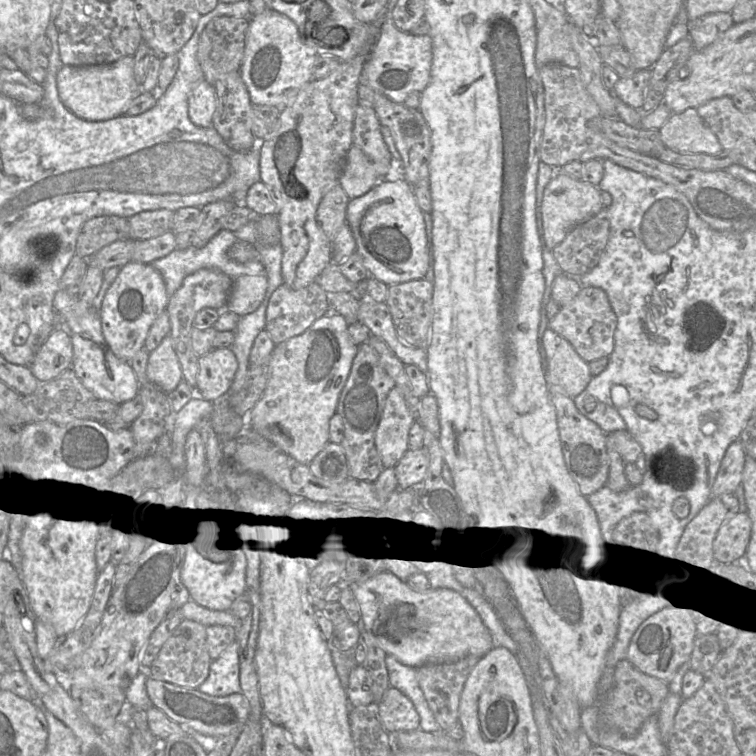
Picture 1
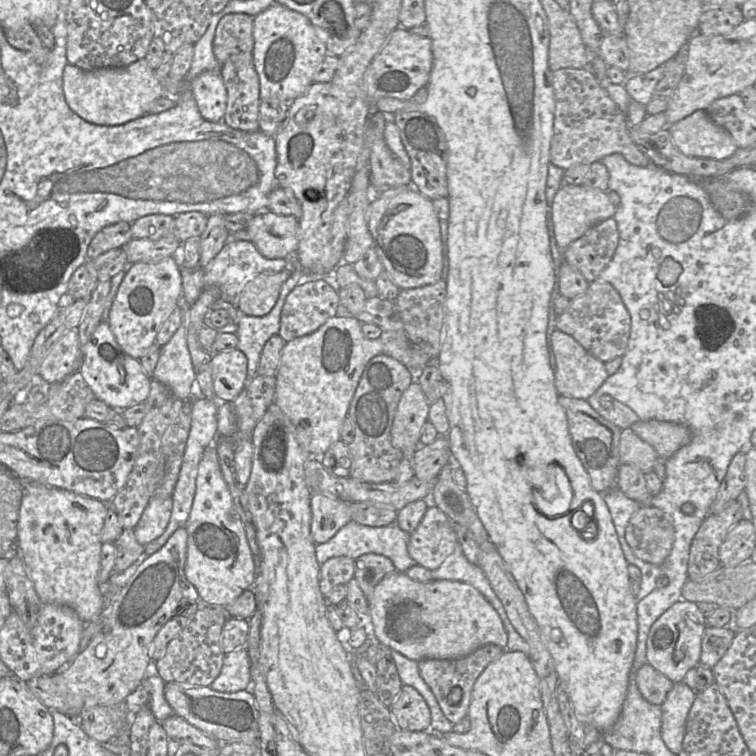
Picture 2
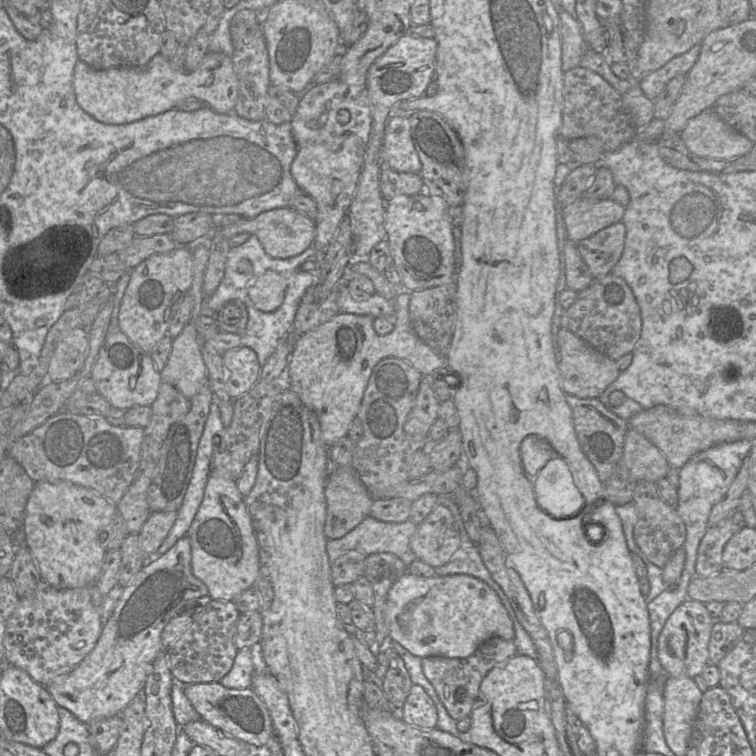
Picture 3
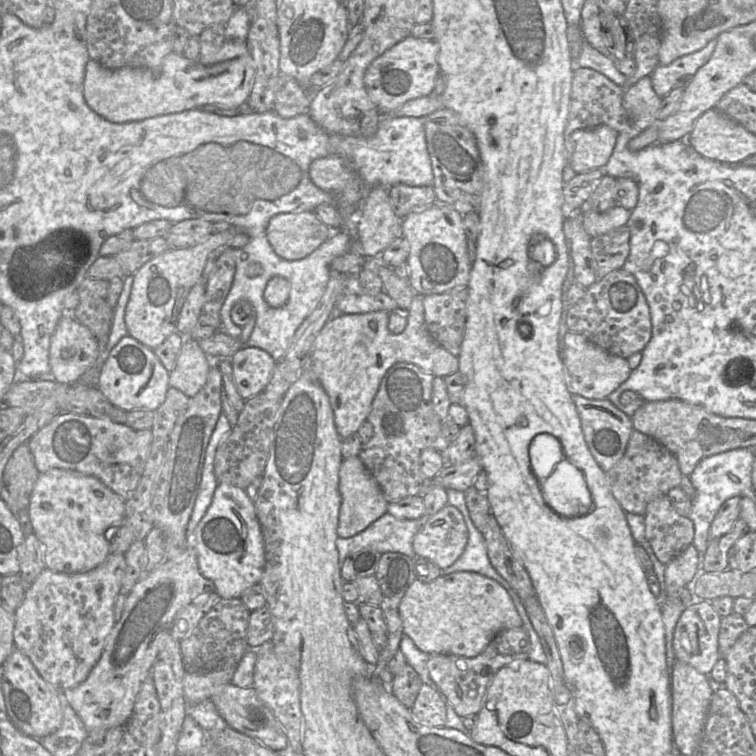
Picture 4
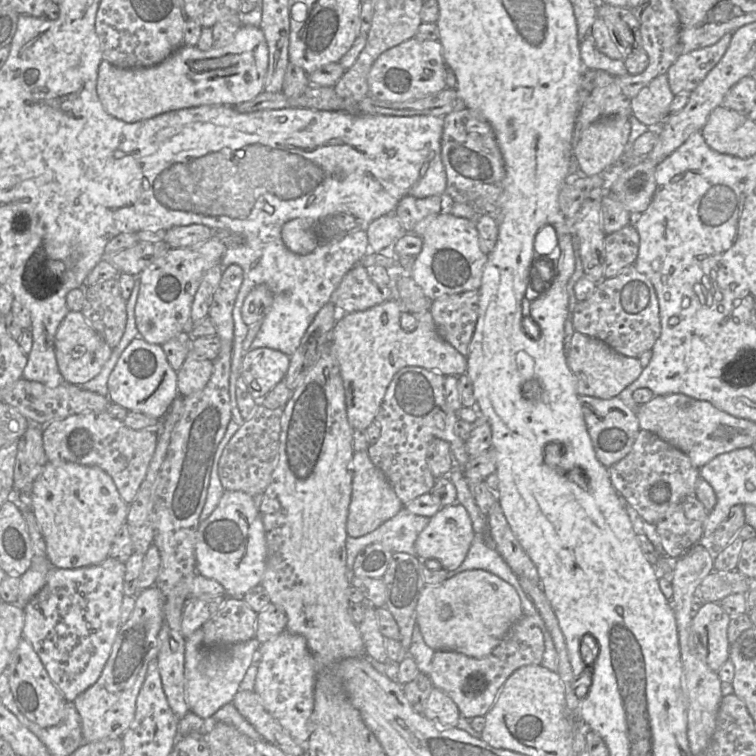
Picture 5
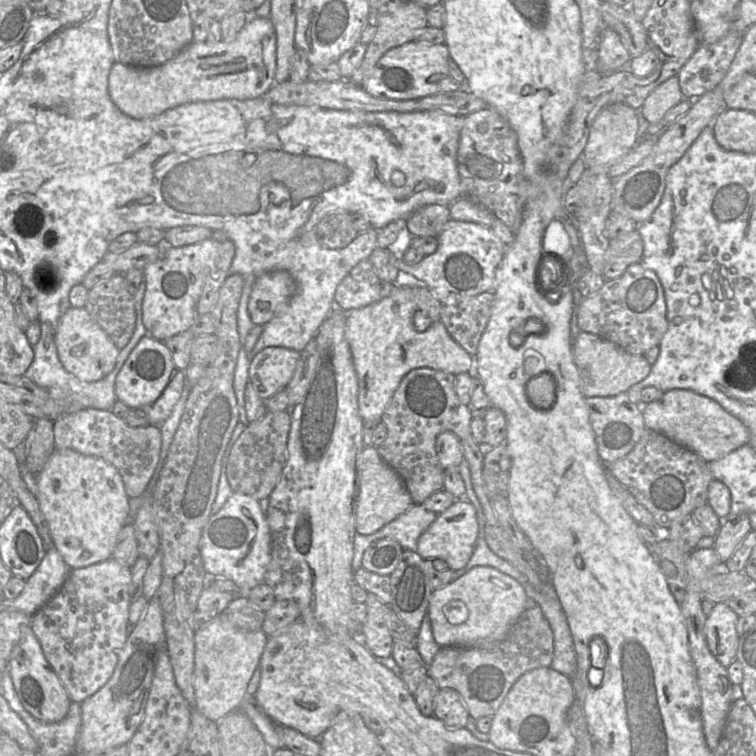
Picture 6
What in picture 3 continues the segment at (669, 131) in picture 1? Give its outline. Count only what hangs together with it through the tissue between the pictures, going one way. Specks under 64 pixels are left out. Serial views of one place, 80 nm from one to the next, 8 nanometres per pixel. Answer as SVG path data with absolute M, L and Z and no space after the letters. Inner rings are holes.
M712 109L691 118L679 133L694 155L716 160L732 160L748 154L754 143L729 126Z

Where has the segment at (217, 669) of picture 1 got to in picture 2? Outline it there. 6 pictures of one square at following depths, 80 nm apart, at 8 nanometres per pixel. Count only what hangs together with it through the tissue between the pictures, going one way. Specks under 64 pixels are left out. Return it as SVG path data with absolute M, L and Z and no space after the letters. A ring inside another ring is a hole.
M246 647L236 648L226 653L223 665L210 688L218 692L245 690L250 682L250 660Z

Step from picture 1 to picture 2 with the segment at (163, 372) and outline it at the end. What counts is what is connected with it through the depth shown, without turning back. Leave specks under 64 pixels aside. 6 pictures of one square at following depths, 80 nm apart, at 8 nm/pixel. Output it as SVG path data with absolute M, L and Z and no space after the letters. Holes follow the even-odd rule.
M180 326L171 339L160 348L160 355L154 368L152 379L166 386L173 395L184 400L189 396L199 398L196 393L196 375L192 365L191 356L187 346L186 328Z

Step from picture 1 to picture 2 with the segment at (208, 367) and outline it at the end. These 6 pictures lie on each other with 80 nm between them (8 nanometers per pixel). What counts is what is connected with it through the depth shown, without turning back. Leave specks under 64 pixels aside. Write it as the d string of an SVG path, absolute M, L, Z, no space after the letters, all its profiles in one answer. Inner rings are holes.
M237 348L215 352L210 367L216 403L232 402L249 380L246 355Z

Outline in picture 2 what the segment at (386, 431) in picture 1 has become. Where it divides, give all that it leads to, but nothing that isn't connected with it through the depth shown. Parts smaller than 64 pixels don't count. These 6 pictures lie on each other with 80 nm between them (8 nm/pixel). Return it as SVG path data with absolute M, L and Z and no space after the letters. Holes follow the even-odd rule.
M414 381L402 394L391 429L392 445L403 453L405 459L412 459L419 442L423 426L428 422L430 402L425 397L419 384Z

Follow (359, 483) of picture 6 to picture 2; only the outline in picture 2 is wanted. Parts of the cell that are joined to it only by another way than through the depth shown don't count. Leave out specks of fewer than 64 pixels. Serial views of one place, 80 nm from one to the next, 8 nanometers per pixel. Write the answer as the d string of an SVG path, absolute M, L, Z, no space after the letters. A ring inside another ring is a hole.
M313 493L311 507L311 537L316 544L330 540L351 520L350 503L324 495Z

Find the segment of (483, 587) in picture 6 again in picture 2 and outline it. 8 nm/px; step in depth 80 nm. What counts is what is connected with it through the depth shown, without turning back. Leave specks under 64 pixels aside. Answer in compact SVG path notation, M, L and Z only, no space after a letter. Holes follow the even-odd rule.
M394 571L375 586L367 599L374 636L385 646L411 660L419 662L423 659L458 659L487 644L506 649L508 634L498 612L470 584L452 580L430 580L422 583L412 580L405 572Z

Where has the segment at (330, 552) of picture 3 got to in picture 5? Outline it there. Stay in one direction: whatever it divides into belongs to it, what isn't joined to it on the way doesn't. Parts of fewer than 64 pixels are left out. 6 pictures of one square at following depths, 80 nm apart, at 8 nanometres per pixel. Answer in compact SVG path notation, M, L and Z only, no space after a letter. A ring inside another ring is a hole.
M402 508L395 516L381 524L374 531L346 539L347 569L351 582L352 568L356 556L368 545L381 544L385 549L397 553L415 555L415 541L426 527L430 518L413 514Z

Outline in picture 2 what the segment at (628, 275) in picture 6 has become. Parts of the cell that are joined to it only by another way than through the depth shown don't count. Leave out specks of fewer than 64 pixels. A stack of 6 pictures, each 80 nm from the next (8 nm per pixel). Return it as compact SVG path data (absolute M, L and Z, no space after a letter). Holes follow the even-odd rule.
M595 280L556 318L558 330L572 336L591 355L607 362L626 352L631 330L631 317L618 291L608 282Z

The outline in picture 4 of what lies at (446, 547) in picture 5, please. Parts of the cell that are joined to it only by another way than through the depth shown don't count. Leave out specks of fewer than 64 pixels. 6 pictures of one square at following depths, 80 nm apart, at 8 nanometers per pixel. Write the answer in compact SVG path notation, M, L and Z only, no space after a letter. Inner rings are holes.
M447 504L423 523L413 538L412 547L417 557L429 560L443 570L462 555L467 541L468 529L462 513L456 507Z

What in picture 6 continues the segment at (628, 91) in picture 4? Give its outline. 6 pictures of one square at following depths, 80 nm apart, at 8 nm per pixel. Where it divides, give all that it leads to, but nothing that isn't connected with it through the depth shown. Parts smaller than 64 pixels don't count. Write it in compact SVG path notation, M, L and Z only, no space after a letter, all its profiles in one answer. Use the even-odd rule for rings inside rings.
M677 76L667 79L655 88L639 109L641 116L649 123L659 122L666 113L684 98Z

